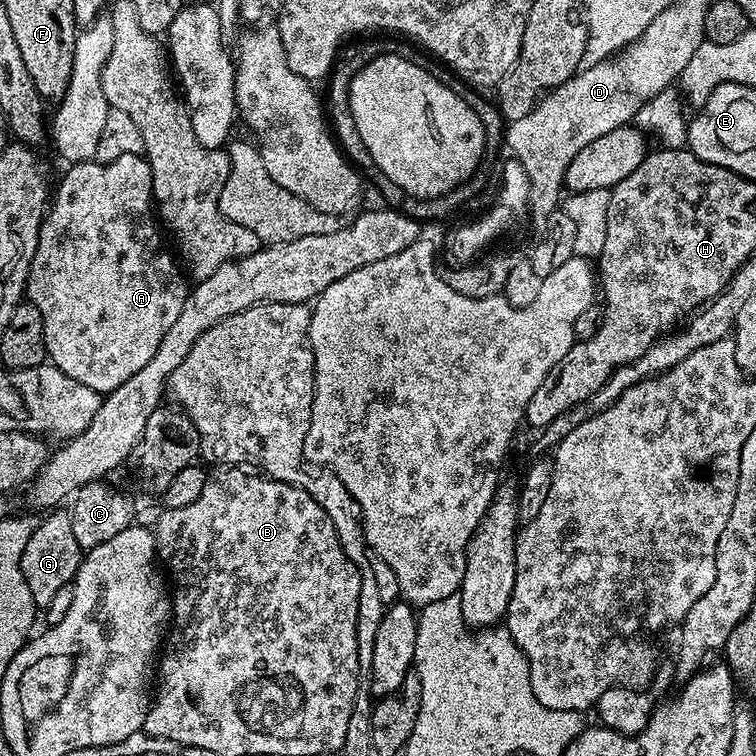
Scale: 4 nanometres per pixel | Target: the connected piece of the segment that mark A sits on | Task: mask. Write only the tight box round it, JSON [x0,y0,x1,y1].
[30,154,190,394]

